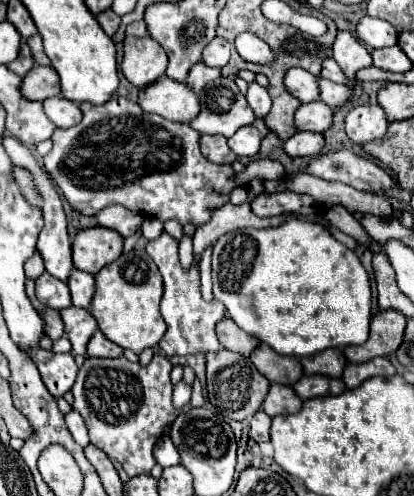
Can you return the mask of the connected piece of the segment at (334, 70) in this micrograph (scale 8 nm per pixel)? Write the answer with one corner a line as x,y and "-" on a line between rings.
331,57
323,59
323,65
321,65
321,77
327,77
327,79
331,79
331,81
335,81
335,83
345,83
345,81
347,81
345,75
341,73
339,65
337,65

